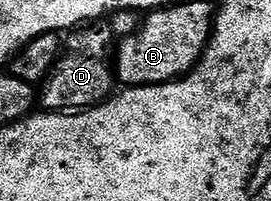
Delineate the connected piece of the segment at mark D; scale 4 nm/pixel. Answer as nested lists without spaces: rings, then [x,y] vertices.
[[[107,19],[93,20],[90,24],[81,24],[80,27],[71,29],[62,48],[63,55],[52,67],[47,80],[43,81],[43,107],[49,112],[82,112],[109,103],[118,88],[113,60],[117,40]]]

